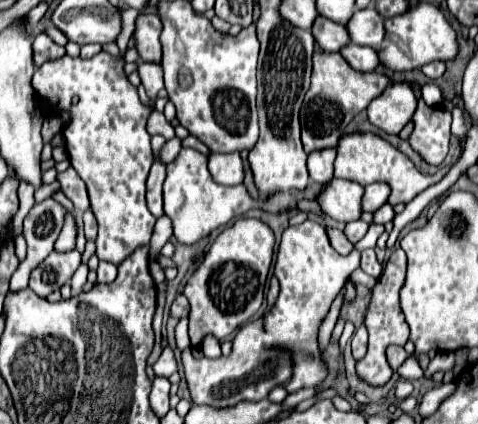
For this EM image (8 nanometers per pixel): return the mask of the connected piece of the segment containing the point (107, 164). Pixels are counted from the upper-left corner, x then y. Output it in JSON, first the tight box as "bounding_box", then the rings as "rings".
{"bounding_box":[31,51,157,265],"rings":[[[105,51],[91,59],[63,55],[61,59],[45,61],[31,79],[37,99],[47,103],[47,113],[69,115],[63,127],[65,149],[87,185],[91,211],[99,223],[97,257],[115,265],[137,247],[149,243],[157,221],[145,203],[145,181],[153,165],[151,135],[145,129],[151,109],[139,101],[123,65],[123,57],[113,57]]]}

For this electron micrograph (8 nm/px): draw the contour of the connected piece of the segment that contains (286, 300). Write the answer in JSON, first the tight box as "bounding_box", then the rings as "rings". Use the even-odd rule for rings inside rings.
{"bounding_box":[263,221,359,393],"rings":[[[305,221],[297,227],[287,227],[279,245],[275,261],[275,277],[281,283],[279,297],[273,307],[263,315],[265,347],[285,349],[293,361],[293,375],[287,383],[287,391],[295,393],[303,387],[317,387],[327,377],[327,365],[319,347],[319,327],[327,317],[327,311],[337,297],[343,281],[359,267],[359,251],[351,255],[339,255],[325,233],[325,229],[313,221]]]}

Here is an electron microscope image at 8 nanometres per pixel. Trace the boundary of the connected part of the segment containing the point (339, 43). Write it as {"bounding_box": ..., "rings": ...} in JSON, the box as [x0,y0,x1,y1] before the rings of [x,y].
{"bounding_box":[311,17,349,53],"rings":[[[317,17],[317,23],[313,23],[311,33],[313,33],[315,43],[327,53],[339,51],[343,45],[349,43],[347,29],[339,23],[333,23],[333,21],[325,19],[325,17]]]}

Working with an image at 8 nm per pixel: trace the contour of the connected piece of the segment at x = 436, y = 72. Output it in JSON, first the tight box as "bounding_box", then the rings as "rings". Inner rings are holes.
{"bounding_box":[421,61,445,79],"rings":[[[433,61],[433,63],[429,63],[429,65],[421,67],[421,69],[423,69],[423,73],[425,73],[429,79],[439,79],[439,77],[445,73],[445,63]]]}

